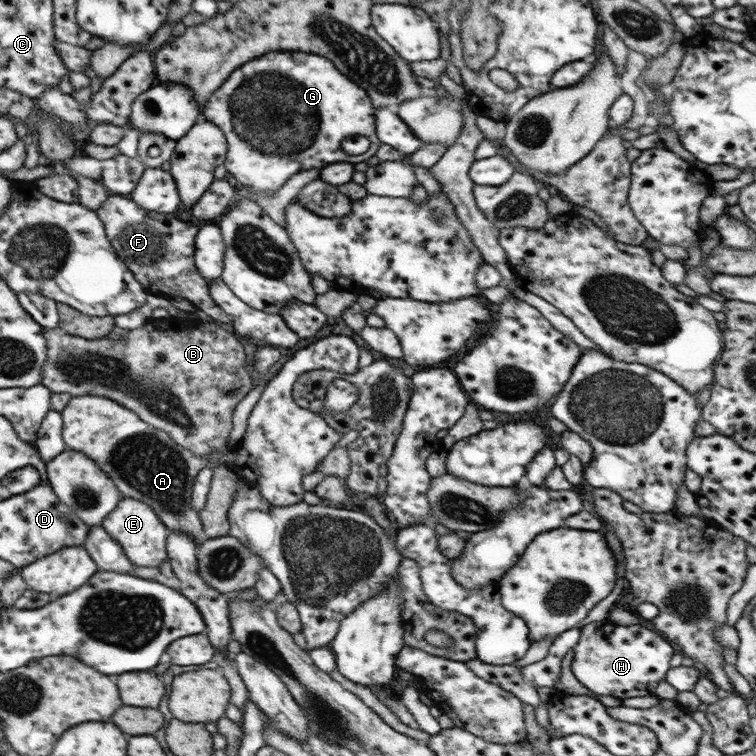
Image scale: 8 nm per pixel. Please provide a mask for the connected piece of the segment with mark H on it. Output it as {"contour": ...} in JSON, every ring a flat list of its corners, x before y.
{"contour":[[605,621,590,622,581,629,570,668,572,674,598,696,627,698,654,695,659,682,665,680,676,647,656,630,639,624,620,626]]}

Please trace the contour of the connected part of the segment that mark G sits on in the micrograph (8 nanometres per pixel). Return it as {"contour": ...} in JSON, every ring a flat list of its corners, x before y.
{"contour":[[277,50,250,59,233,70,228,78,211,94,201,110,213,125,225,134,228,146,225,163,238,184,259,193,275,193,299,170,322,169,324,164,332,164,332,152,342,152,342,140,348,136,366,136,372,146,360,156,342,154,338,161,352,163,365,162,374,156,382,144,376,138,374,114,376,108,362,88,358,88,350,78,340,74,334,63,322,55,305,51]]}

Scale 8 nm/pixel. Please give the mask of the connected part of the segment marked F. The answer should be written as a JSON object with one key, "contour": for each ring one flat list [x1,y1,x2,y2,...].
{"contour":[[110,194,109,197,95,211,104,224,106,236,110,245,125,262,130,273,144,288,147,294,164,298,180,297,190,301,198,310,208,314,215,322,230,324,231,318,215,304,209,293,209,284,198,274,195,265,195,238,199,230,199,223,192,224,182,220,175,214,159,214,150,210,143,210,128,196]]}

